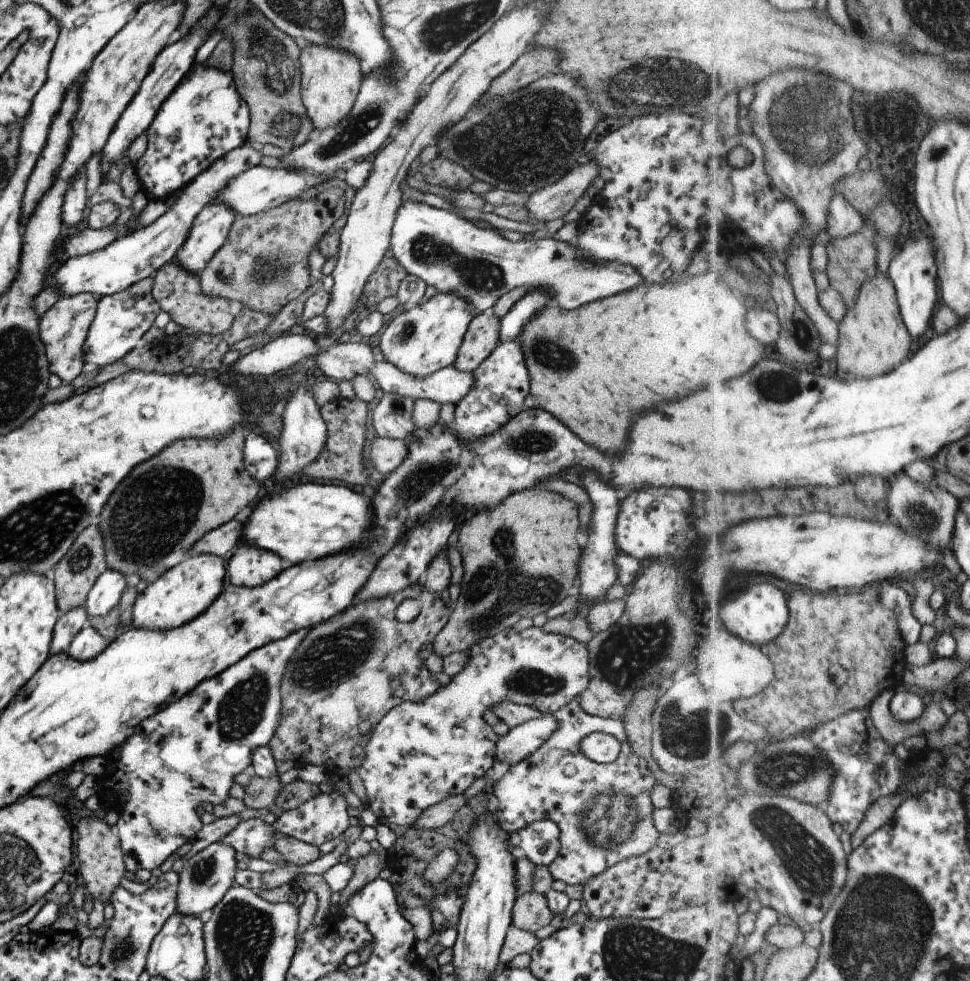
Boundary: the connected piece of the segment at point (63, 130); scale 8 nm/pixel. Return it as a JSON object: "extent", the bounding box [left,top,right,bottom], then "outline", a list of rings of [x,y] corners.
{"extent":[20,74,86,227],"outline":[[[82,74],[82,76],[68,88],[68,92],[64,94],[66,98],[64,98],[64,102],[62,102],[62,108],[60,108],[56,120],[54,120],[52,126],[50,126],[48,140],[46,140],[46,146],[44,146],[44,150],[42,150],[42,156],[38,158],[38,164],[34,166],[34,172],[28,176],[28,186],[26,186],[26,190],[24,190],[22,208],[20,208],[20,214],[22,214],[20,218],[22,218],[23,227],[25,227],[26,222],[32,218],[32,214],[34,214],[38,202],[42,200],[42,196],[44,196],[44,194],[50,190],[50,186],[54,184],[56,174],[58,174],[58,170],[60,170],[60,166],[62,166],[62,162],[64,162],[64,156],[66,156],[66,150],[68,150],[68,144],[70,144],[70,138],[72,138],[72,118],[74,118],[74,114],[78,112],[80,88],[82,88],[82,84],[84,84],[84,78],[86,78],[86,74]]]}

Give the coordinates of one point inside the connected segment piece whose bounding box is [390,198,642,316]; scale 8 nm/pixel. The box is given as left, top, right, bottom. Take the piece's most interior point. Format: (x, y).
(452, 254)

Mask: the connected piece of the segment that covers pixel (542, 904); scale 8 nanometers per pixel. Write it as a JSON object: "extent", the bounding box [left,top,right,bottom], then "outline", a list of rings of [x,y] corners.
{"extent":[512,891,554,933],"outline":[[[536,891],[517,895],[512,911],[512,925],[520,930],[535,933],[540,928],[548,926],[554,914],[548,908],[548,902],[543,893]]]}

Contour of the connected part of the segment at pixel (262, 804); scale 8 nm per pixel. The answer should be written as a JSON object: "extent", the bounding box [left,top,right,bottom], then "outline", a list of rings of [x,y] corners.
{"extent":[243,772,282,810],"outline":[[[253,772],[250,783],[244,786],[243,802],[246,807],[254,810],[266,808],[275,802],[282,785],[278,773],[270,778],[262,778]]]}

